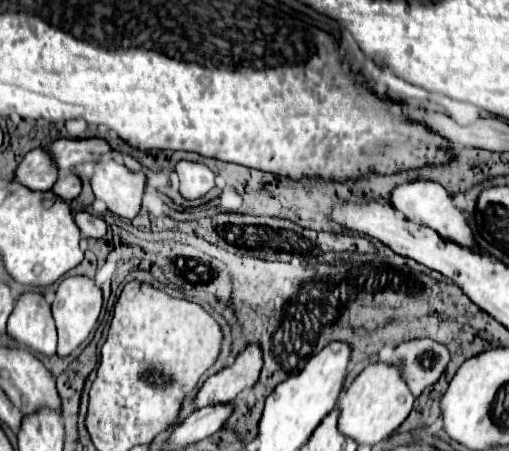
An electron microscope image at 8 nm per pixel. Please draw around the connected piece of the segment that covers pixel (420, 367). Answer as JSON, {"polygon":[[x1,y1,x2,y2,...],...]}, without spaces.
{"polygon":[[416,338,402,342,388,362,400,362,402,358,410,390,414,390,414,396,420,396,444,374,450,362,450,350,446,344,436,342,432,338]]}

